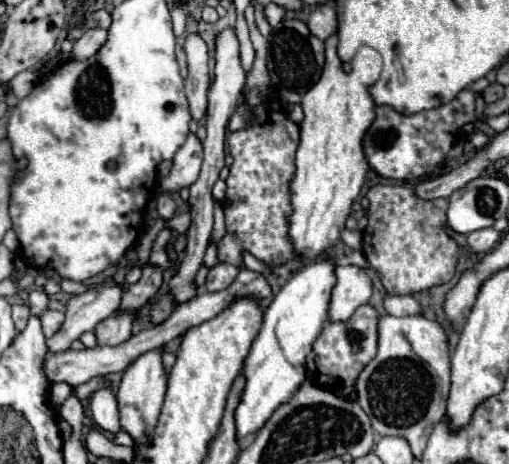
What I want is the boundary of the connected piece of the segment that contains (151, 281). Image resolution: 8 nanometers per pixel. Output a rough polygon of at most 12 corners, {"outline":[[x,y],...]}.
{"outline":[[145,264],[139,282],[123,294],[121,308],[139,308],[163,282],[159,266]]}

